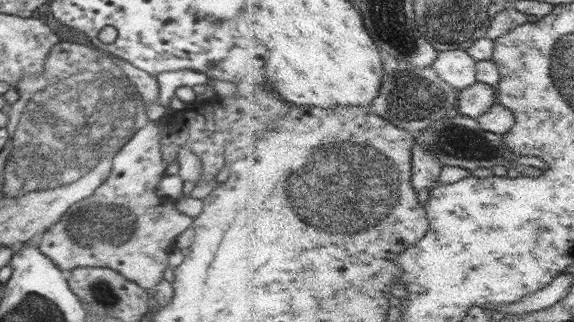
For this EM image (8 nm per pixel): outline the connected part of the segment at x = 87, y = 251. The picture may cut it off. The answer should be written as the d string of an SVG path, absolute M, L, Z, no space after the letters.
M149 122L134 133L134 136L112 158L110 176L87 199L73 204L42 236L38 249L54 261L60 270L78 267L106 267L118 271L128 280L154 290L163 279L163 272L169 265L169 254L177 243L177 236L193 224L193 217L176 209L175 202L167 196L156 196L156 185L166 176L165 162L161 153L162 122Z

